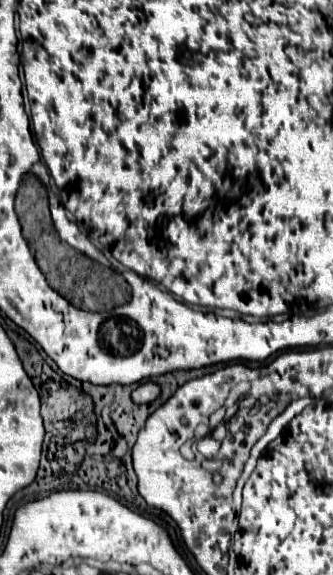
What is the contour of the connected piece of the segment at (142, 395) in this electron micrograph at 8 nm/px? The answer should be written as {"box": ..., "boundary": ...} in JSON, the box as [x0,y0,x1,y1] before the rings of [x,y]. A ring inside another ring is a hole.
{"box":[132,381,162,403],"boundary":[[[146,381],[146,383],[142,383],[142,385],[138,385],[134,389],[132,399],[134,399],[134,403],[152,403],[152,401],[156,401],[160,397],[160,393],[162,393],[162,389],[160,389],[158,383]]]}

